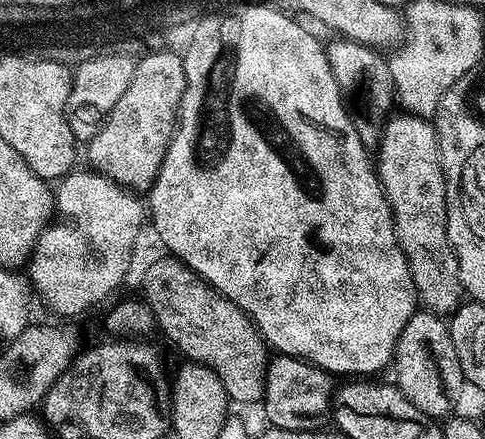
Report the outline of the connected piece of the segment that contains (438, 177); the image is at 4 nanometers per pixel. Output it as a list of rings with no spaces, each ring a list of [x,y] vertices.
[[[397,114],[391,115],[387,119],[386,123],[382,125],[382,134],[378,138],[376,145],[376,171],[378,173],[378,180],[382,183],[382,189],[386,191],[386,200],[390,204],[390,209],[394,215],[394,233],[398,239],[398,245],[400,250],[404,254],[404,258],[408,262],[408,270],[412,274],[412,282],[416,286],[418,291],[418,299],[421,307],[428,312],[434,312],[437,316],[446,318],[453,314],[458,309],[459,304],[463,303],[464,293],[462,291],[462,283],[460,282],[460,266],[458,265],[458,259],[456,254],[452,250],[450,245],[450,239],[448,238],[448,214],[446,213],[446,175],[442,172],[443,161],[438,153],[438,134],[437,131],[429,119],[423,119],[420,116],[411,114]]]

